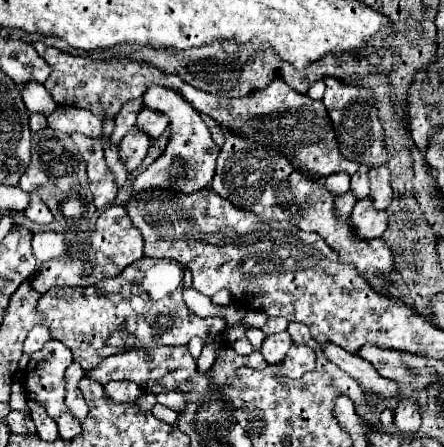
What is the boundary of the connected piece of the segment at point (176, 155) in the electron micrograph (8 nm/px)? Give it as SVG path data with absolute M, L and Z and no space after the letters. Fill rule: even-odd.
M152 83L152 87L148 87L148 91L144 93L144 105L170 117L172 135L164 153L134 181L134 193L140 193L148 187L172 187L174 191L194 193L208 187L216 171L216 157L220 149L212 141L210 131L198 111L178 91L160 87L156 83Z

